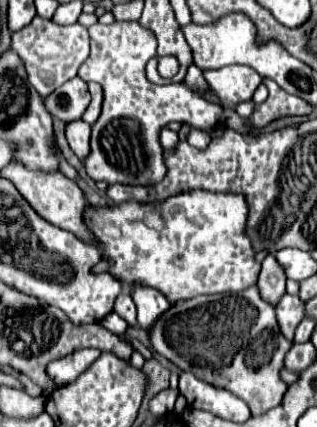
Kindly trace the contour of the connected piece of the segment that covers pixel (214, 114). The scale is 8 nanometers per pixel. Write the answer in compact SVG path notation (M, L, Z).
M114 21L112 25L92 25L90 33L90 57L82 63L78 75L84 81L96 81L104 89L104 103L98 121L92 127L90 139L90 155L84 159L86 173L94 181L106 181L108 185L122 183L144 187L158 183L166 177L166 163L164 163L164 147L160 145L160 129L168 123L185 122L192 128L209 130L222 117L222 107L210 103L196 93L192 93L184 83L172 85L154 85L146 79L146 63L156 55L156 39L154 33L146 31L138 21Z

